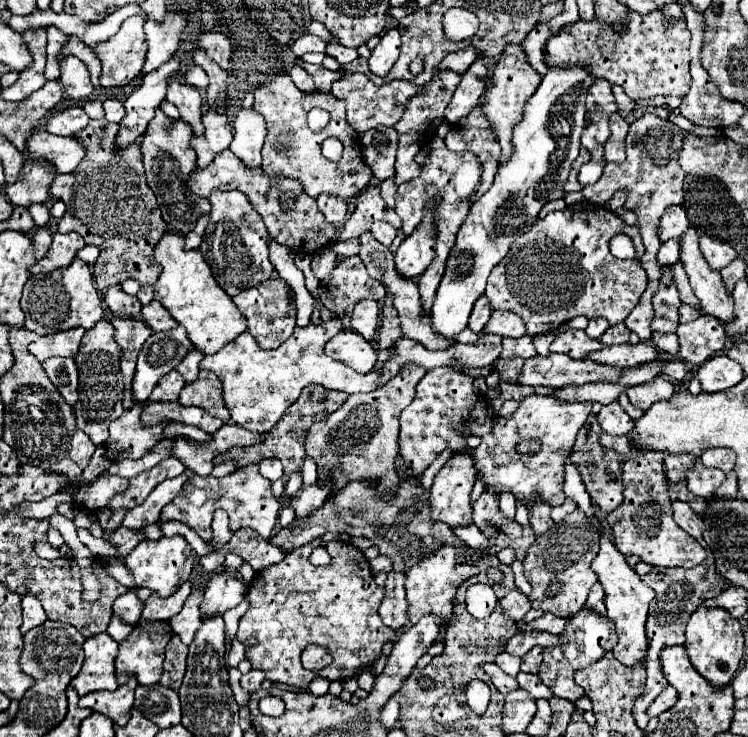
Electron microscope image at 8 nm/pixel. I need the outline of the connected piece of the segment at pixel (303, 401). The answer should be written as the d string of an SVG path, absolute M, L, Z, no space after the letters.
M322 385L304 387L300 397L298 397L298 401L288 409L288 413L284 413L284 417L276 423L276 427L272 431L268 431L268 433L262 433L262 441L260 443L254 443L254 445L248 445L248 447L232 447L226 453L218 453L214 457L214 465L220 465L224 461L234 461L236 469L244 469L244 467L248 467L252 463L258 463L264 457L276 457L284 465L284 475L290 477L294 471L302 469L302 463L304 463L304 457L306 457L304 449L300 449L300 437L306 435L308 427L314 421L320 421L328 413L336 411L346 401L346 397L348 395L344 391L330 391L330 389L324 389Z

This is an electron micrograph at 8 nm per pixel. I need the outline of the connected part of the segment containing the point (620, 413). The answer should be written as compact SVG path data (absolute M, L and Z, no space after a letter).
M616 401L600 409L598 423L604 429L604 433L612 435L628 435L634 429L634 419L630 419L628 413Z

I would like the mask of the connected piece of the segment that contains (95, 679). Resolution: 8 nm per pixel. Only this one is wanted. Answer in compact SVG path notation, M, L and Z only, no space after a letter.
M108 633L88 637L84 641L84 663L80 673L70 681L70 685L78 691L78 695L86 695L92 691L118 687L114 677L114 659L118 653L118 643L110 639Z

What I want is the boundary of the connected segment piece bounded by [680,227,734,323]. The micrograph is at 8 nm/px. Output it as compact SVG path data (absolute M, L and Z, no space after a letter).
M694 227L680 237L680 263L690 277L690 287L700 299L704 313L720 319L722 323L732 319L732 297L722 285L720 273L712 271L704 261L704 255L698 249L698 233Z

